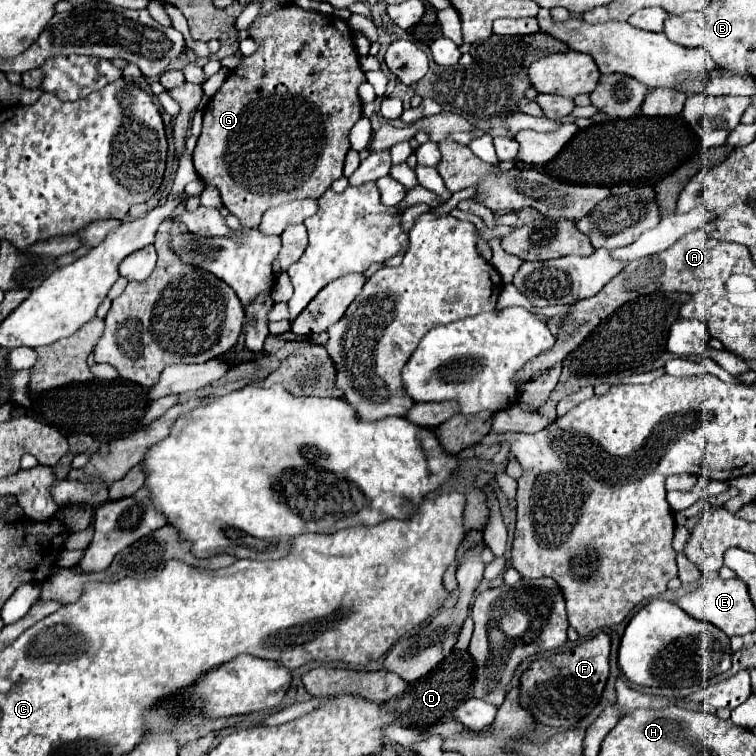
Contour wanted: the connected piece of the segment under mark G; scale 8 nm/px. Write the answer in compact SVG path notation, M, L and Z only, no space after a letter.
M283 5L279 11L273 11L265 17L257 17L251 23L249 31L251 31L253 39L261 41L261 47L251 57L243 57L243 63L229 73L229 77L225 79L221 89L209 99L209 103L203 111L203 131L199 135L199 141L197 141L197 147L195 147L195 153L193 153L193 163L195 163L195 171L201 177L201 181L205 185L211 185L211 187L219 189L221 201L231 211L231 215L239 217L239 221L245 227L255 229L261 223L261 217L267 209L277 207L285 201L295 201L295 199L319 199L329 189L329 185L343 175L343 161L345 161L347 151L351 149L349 131L363 115L357 87L365 81L365 73L361 71L359 57L353 49L353 31L349 29L349 25L343 19L339 19L335 15L321 15L321 13L311 13L311 11L299 9L299 7Z

